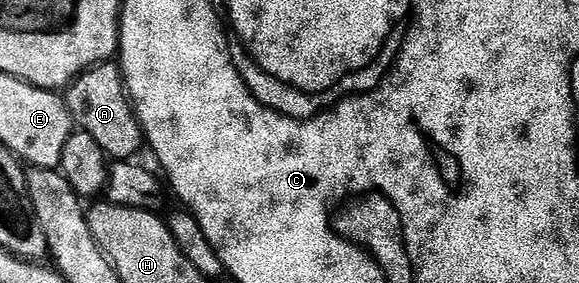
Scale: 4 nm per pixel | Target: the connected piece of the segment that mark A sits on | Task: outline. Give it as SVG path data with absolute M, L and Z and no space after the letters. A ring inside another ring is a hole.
M113 61L91 66L78 75L65 87L64 101L75 127L92 136L92 140L100 144L106 153L107 159L134 160L139 157L138 149L143 149L144 146L142 126L130 105L121 69Z

